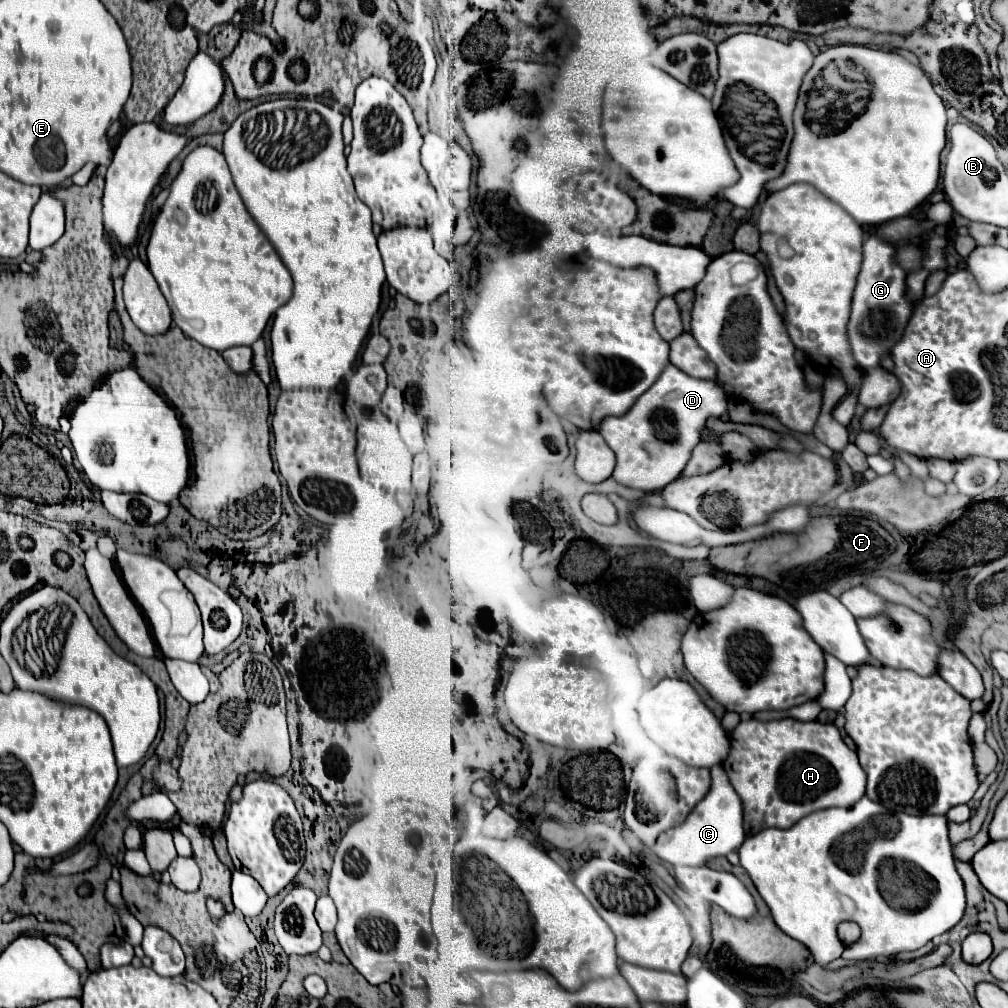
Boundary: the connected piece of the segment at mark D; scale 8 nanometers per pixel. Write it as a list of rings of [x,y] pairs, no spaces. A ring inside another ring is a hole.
[[[669,364],[657,378],[657,382],[635,402],[635,406],[625,416],[609,416],[599,426],[599,434],[605,438],[607,446],[617,456],[613,478],[623,486],[637,488],[643,492],[661,490],[665,484],[669,484],[683,472],[691,450],[699,444],[699,430],[705,426],[707,418],[721,418],[723,414],[727,414],[727,400],[729,398],[725,390],[717,382],[691,378],[673,364]],[[647,442],[655,446],[651,454],[645,450]]]

